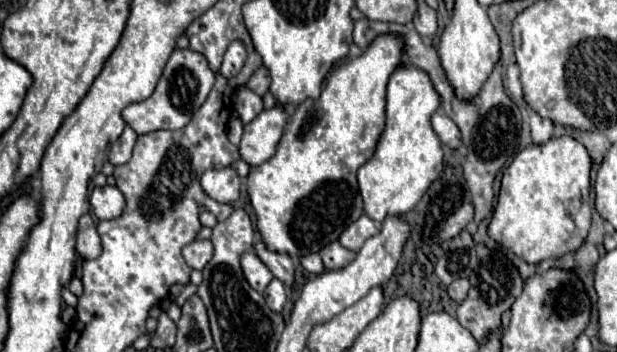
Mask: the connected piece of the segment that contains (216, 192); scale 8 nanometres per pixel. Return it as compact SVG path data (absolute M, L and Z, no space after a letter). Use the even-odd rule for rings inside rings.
M221 168L221 170L209 170L201 176L201 188L207 196L221 204L233 204L239 198L241 190L241 178L237 176L235 168Z

